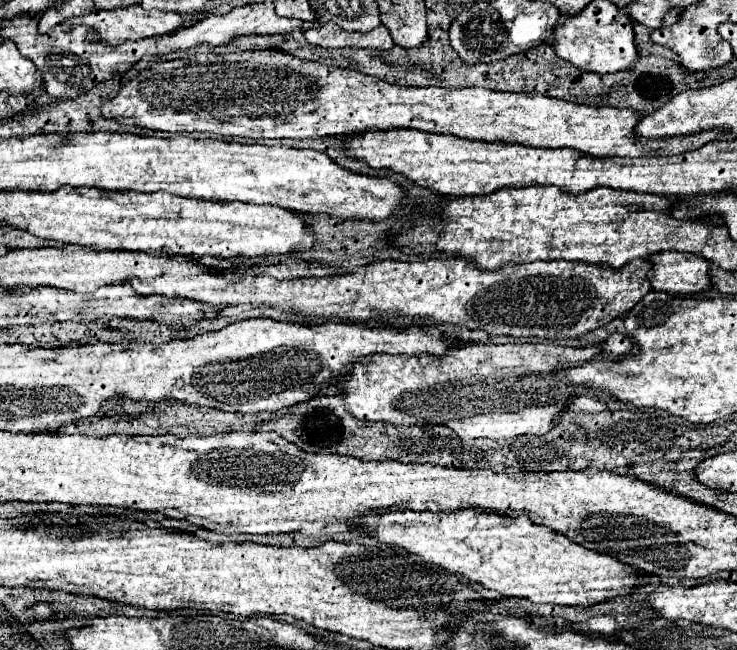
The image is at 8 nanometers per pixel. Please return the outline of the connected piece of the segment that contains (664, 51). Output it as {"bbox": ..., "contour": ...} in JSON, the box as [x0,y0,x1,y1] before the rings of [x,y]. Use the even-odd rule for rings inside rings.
{"bbox":[634,22,682,66],"contour":[[[636,22],[634,32],[636,32],[636,46],[638,46],[638,50],[648,50],[648,52],[652,52],[652,54],[666,56],[668,60],[674,60],[678,66],[682,66],[680,60],[678,60],[678,56],[674,56],[668,48],[662,48],[660,44],[654,44],[654,42],[650,40],[650,32],[652,32],[650,28],[646,28],[646,26],[642,26],[642,24]]]}

